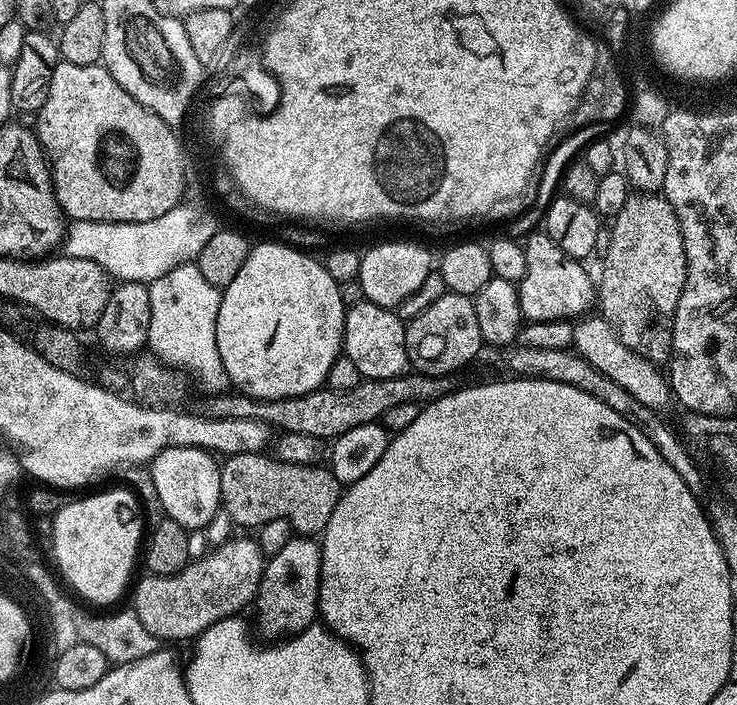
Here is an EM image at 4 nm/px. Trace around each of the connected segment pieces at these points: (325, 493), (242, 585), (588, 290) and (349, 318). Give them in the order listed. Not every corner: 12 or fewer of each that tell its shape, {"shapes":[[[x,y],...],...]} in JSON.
{"shapes":[[[259,452],[220,464],[223,515],[323,533],[341,481]],[[228,540],[178,574],[144,574],[131,611],[195,641],[255,601],[266,557]],[[543,230],[523,241],[520,315],[583,317],[597,303],[585,265]],[[365,299],[344,313],[343,355],[363,379],[410,368],[405,321]]]}

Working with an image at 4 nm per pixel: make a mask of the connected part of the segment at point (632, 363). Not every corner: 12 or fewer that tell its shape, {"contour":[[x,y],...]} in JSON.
{"contour":[[602,315],[576,324],[574,348],[642,406],[664,410],[669,379],[623,345]]}

